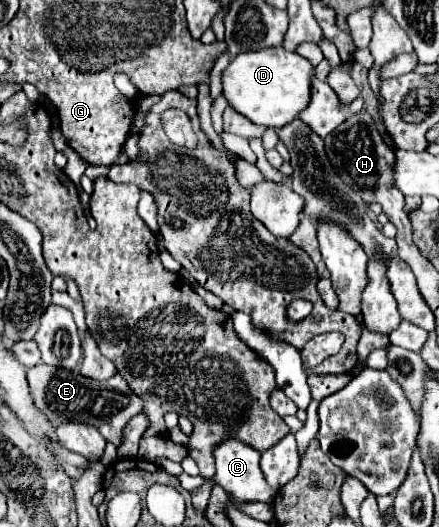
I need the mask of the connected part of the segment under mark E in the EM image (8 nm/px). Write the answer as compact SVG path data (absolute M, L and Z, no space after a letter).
M40 363L28 369L28 385L36 409L46 415L52 427L60 427L62 423L70 423L70 421L86 423L100 429L104 439L114 445L120 443L120 433L124 429L124 423L128 423L128 419L132 419L142 411L140 399L132 395L130 387L124 383L120 375L114 375L106 381L96 381L80 375L78 371L68 371Z

